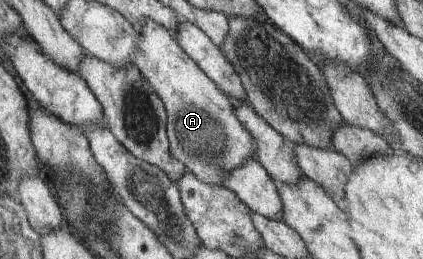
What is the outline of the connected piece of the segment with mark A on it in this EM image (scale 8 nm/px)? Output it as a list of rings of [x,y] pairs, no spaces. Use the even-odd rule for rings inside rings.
[[[146,19],[143,22],[143,27],[141,28],[141,39],[139,40],[137,46],[137,54],[134,58],[134,62],[140,67],[140,70],[146,75],[146,78],[150,79],[150,82],[153,84],[153,87],[157,90],[157,93],[162,97],[162,100],[165,102],[165,107],[167,108],[167,113],[169,114],[169,126],[168,134],[169,141],[173,148],[173,153],[184,162],[188,170],[195,172],[198,175],[198,178],[209,185],[224,185],[223,178],[234,170],[237,169],[240,165],[244,166],[245,162],[250,157],[255,157],[255,142],[253,141],[253,136],[249,133],[249,130],[242,124],[241,119],[237,117],[237,114],[234,112],[232,101],[229,99],[229,95],[225,93],[202,70],[202,67],[180,46],[180,43],[172,34],[171,30],[162,26],[162,23],[156,22],[154,19]]]

